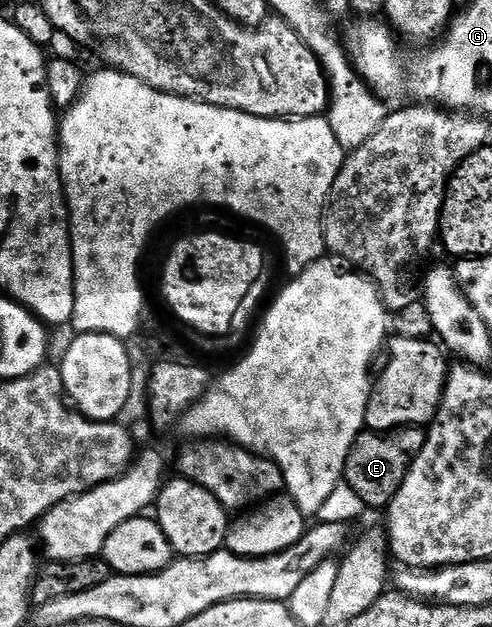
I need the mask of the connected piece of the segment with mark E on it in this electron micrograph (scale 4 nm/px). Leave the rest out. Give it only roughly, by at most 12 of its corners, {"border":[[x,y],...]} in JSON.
{"border":[[425,431],[359,434],[345,485],[361,500],[395,495]]}

